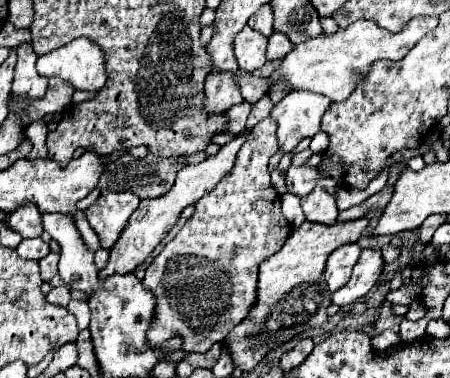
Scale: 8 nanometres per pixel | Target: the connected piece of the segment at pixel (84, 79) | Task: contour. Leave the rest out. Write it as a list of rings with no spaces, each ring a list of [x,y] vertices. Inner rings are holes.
[[[76,39],[64,47],[58,47],[42,57],[38,57],[36,69],[40,75],[44,77],[62,77],[64,81],[72,83],[74,89],[82,89],[82,91],[98,91],[108,75],[106,75],[106,67],[104,67],[106,59],[104,59],[104,51],[100,49],[100,45],[92,39]]]

